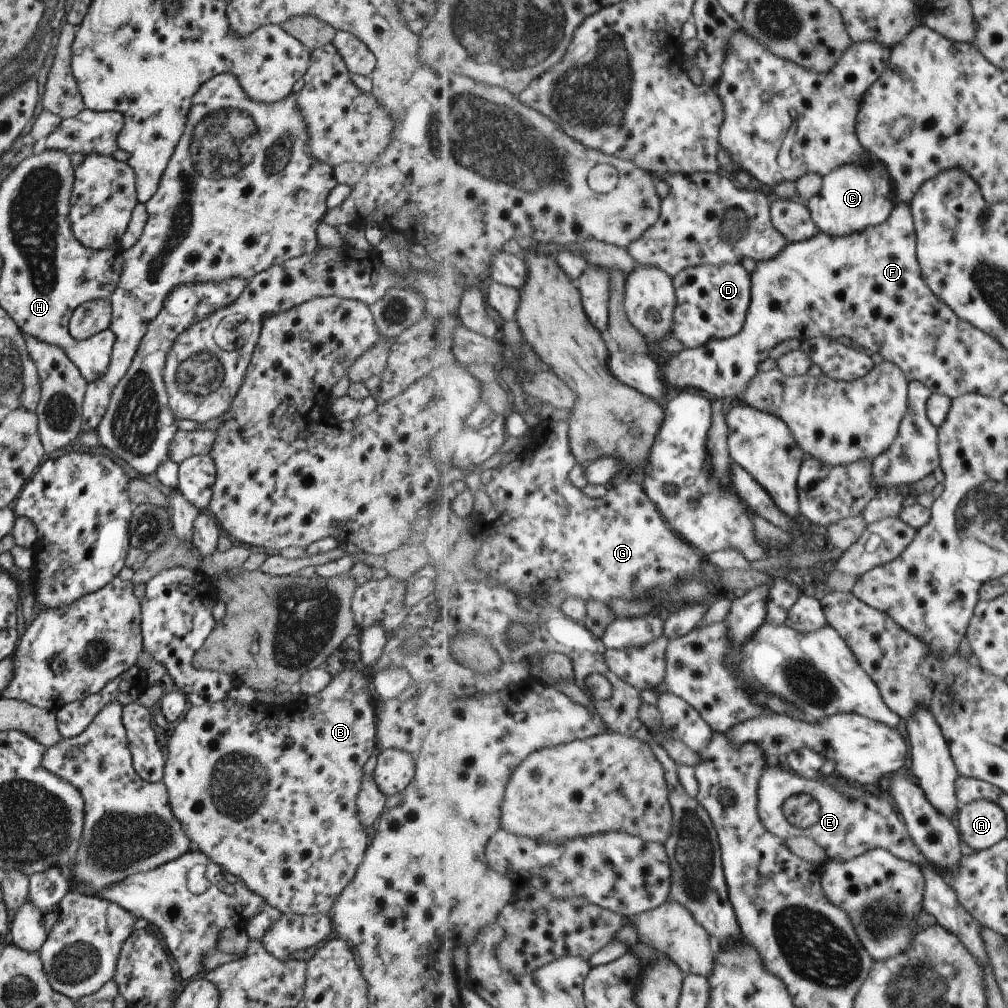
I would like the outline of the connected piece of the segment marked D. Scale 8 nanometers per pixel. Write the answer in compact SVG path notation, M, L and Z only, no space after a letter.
M737 263L687 267L674 276L677 306L674 310L672 334L687 349L708 344L711 338L728 339L738 335L747 322L752 304L752 274Z

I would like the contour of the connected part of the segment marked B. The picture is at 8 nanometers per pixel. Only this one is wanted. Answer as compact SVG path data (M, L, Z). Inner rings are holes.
M351 664L335 675L319 693L304 695L303 698L288 705L265 704L254 700L252 703L239 703L226 697L223 700L190 707L183 719L167 740L167 758L164 762L162 781L168 794L168 803L173 816L180 822L188 836L192 850L203 853L210 861L218 864L226 873L240 878L243 884L265 899L267 905L277 908L281 914L329 915L339 893L353 878L356 868L361 864L367 837L359 822L356 811L356 794L364 772L361 770L369 755L375 752L376 732L374 717L376 700L370 686L369 674L356 671Z

